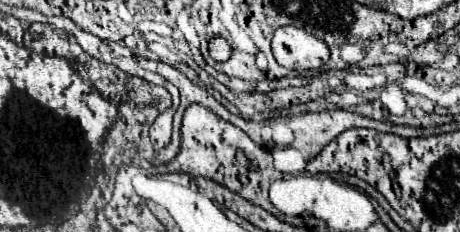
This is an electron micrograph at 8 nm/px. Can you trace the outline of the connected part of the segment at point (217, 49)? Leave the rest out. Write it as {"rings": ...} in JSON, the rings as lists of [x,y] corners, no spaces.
{"rings":[[[224,38],[210,40],[210,54],[214,60],[228,60],[230,58],[230,44]]]}

